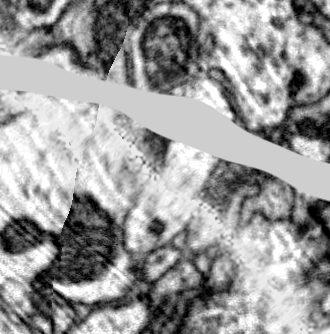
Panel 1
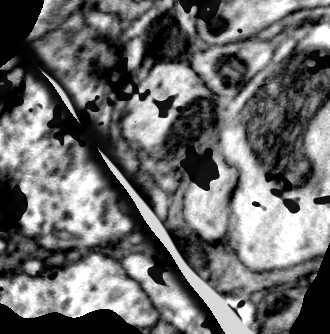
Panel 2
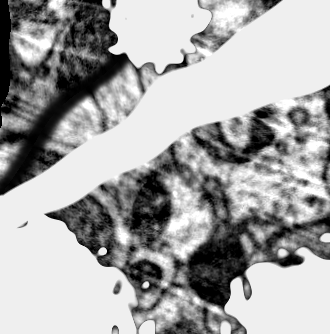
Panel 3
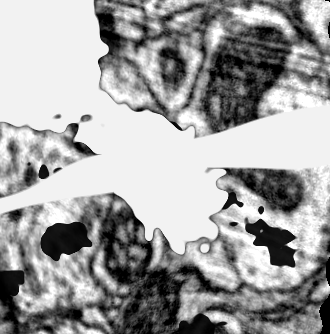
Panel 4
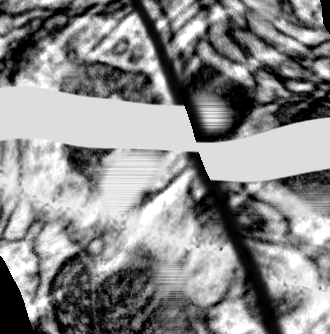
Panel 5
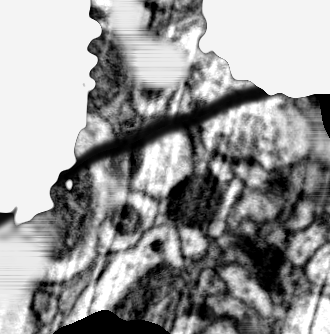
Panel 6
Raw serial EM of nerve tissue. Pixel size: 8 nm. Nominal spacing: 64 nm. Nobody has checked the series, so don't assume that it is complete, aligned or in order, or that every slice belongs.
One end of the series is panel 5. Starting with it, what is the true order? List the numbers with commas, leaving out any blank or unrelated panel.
5, 3, 6, 2, 4, 1

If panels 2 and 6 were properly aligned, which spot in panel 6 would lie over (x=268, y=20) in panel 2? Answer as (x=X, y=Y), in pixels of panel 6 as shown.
(x=119, y=261)

